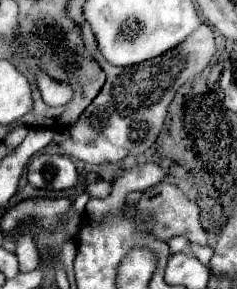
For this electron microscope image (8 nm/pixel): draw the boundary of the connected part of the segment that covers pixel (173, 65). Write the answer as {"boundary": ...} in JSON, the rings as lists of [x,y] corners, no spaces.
{"boundary":[[[201,26],[195,34],[191,34],[191,38],[179,44],[179,48],[173,48],[169,50],[169,54],[157,56],[143,64],[117,68],[99,54],[99,64],[107,74],[107,82],[99,96],[81,114],[81,118],[71,124],[71,136],[69,140],[59,144],[59,150],[89,164],[119,162],[129,154],[143,154],[149,146],[153,146],[155,138],[159,136],[167,116],[167,108],[175,98],[177,90],[189,78],[203,74],[203,70],[211,66],[215,52],[217,48],[213,30],[209,26]]]}

